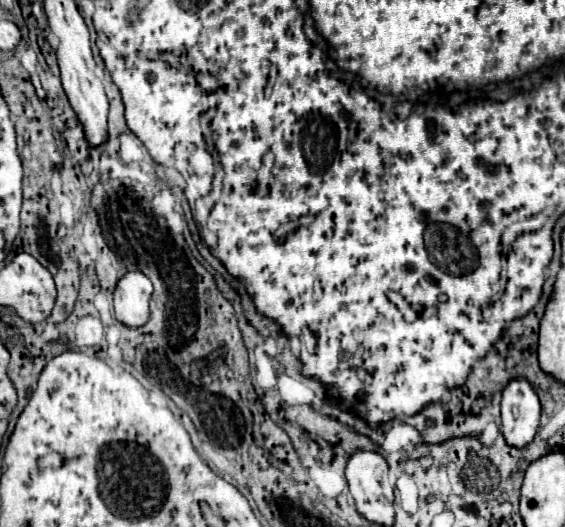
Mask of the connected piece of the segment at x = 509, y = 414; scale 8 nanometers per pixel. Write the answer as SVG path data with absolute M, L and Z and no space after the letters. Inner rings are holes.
M512 380L502 392L502 436L508 446L526 448L540 424L540 400L528 380Z

